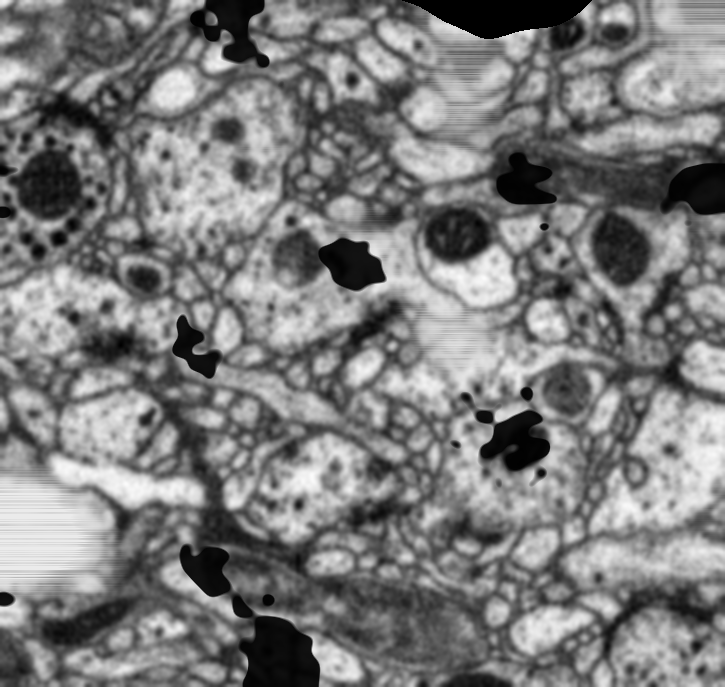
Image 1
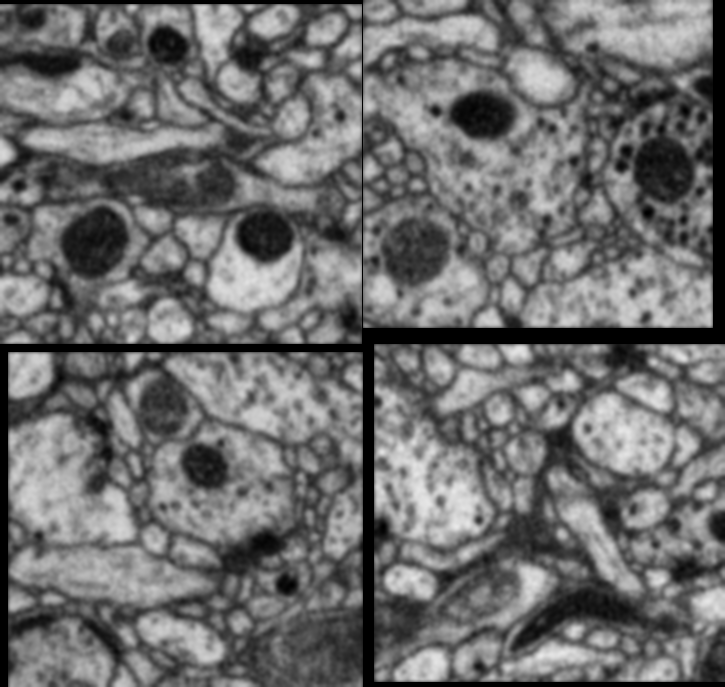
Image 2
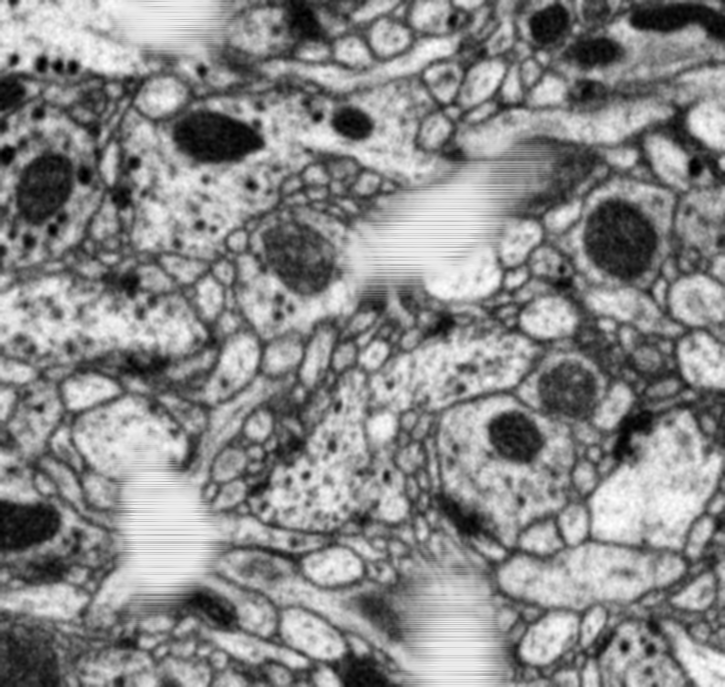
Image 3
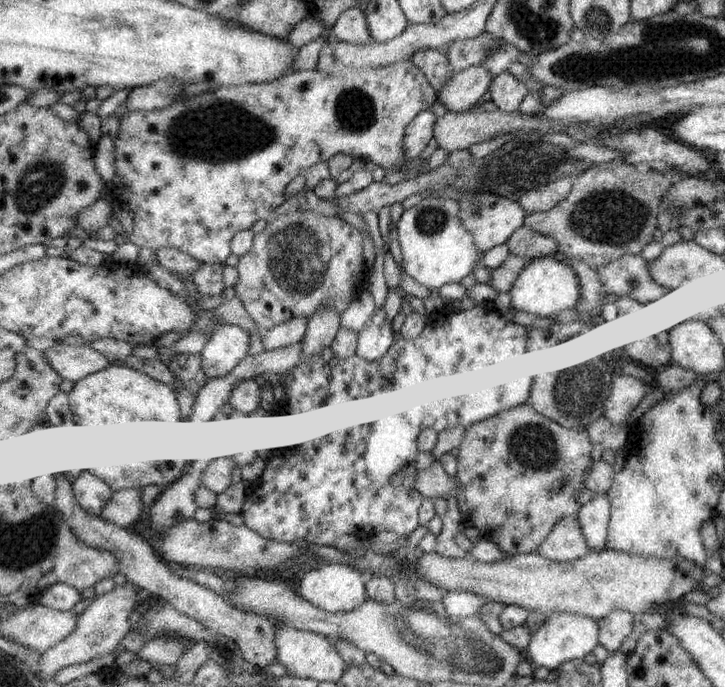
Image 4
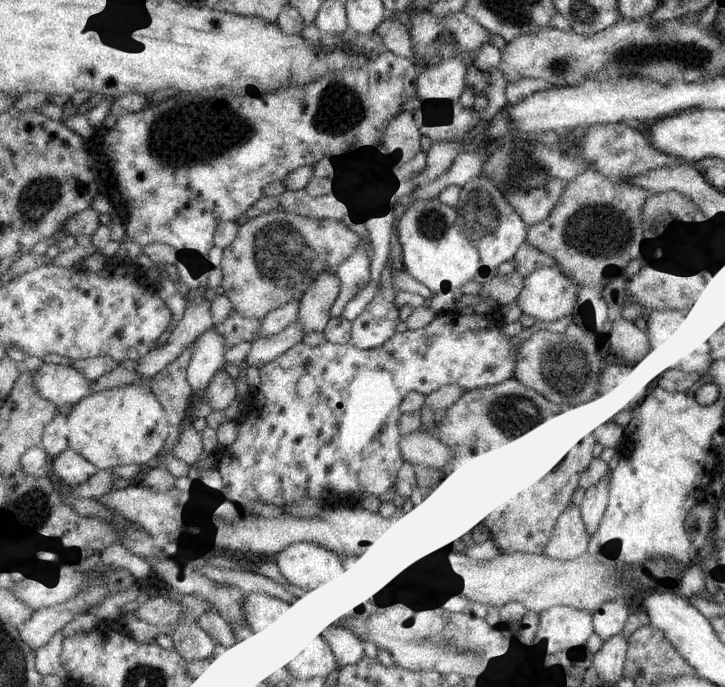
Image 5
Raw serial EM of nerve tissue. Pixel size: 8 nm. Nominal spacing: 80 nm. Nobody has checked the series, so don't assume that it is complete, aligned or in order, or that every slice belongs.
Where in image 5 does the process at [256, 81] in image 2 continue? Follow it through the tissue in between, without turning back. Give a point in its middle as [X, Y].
[444, 83]

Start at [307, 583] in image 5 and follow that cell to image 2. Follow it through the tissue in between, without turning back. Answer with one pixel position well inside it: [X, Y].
[409, 582]

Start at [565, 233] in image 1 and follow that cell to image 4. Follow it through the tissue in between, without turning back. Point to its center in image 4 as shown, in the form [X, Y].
[541, 198]

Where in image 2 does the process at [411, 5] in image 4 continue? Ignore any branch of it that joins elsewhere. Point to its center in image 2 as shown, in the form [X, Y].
[277, 22]

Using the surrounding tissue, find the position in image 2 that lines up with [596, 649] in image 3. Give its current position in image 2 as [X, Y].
[116, 648]

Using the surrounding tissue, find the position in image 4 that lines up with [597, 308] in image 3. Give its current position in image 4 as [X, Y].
[588, 278]

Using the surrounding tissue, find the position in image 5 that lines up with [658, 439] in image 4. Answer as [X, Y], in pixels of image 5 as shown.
[651, 436]

